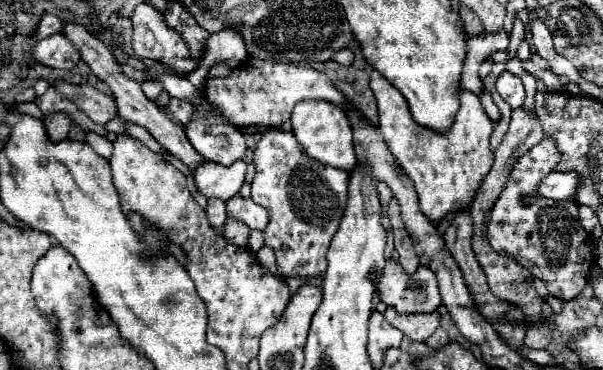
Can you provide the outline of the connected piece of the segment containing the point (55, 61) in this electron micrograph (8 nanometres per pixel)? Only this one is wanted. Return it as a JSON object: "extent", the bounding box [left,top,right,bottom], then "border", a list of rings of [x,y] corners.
{"extent":[33,33,79,69],"border":[[[55,33],[33,47],[33,59],[47,67],[71,69],[79,61],[79,51],[63,35]]]}

